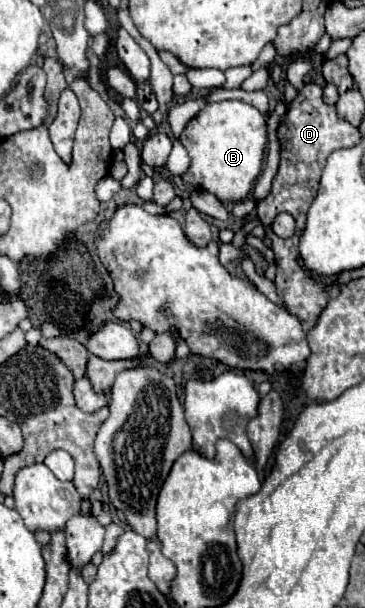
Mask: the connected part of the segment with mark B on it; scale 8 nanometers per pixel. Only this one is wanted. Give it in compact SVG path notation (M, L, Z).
M241 100L211 102L187 124L181 142L191 156L191 168L183 174L183 182L193 188L205 188L221 202L239 202L249 196L261 174L267 122L257 108Z

